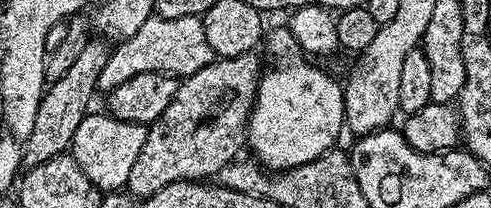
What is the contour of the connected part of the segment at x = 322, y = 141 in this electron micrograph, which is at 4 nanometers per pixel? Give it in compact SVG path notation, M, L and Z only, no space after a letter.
M282 24L282 26L276 27L275 30L267 29L264 34L264 50L267 50L267 52L270 53L272 57L274 57L274 67L272 67L271 70L269 67L269 69L267 69L265 73L263 73L262 77L258 80L258 94L254 98L254 107L250 113L250 120L246 128L246 136L248 139L249 149L254 149L253 157L257 159L257 161L261 162L262 165L266 167L267 171L281 172L284 170L291 170L291 168L294 166L308 164L312 160L316 160L316 156L320 156L326 150L331 149L335 143L337 143L334 141L337 140L338 133L343 133L344 123L346 120L346 113L344 112L344 96L342 95L344 86L341 81L337 82L337 80L334 79L332 75L325 74L324 71L320 70L316 66L313 66L313 64L310 63L313 61L307 60L302 56L297 56L298 58L289 58L289 56L286 55L297 55L299 53L298 45L292 36L289 25Z

